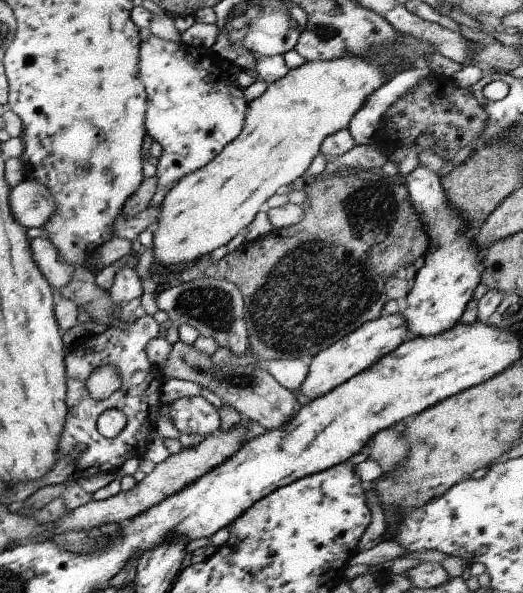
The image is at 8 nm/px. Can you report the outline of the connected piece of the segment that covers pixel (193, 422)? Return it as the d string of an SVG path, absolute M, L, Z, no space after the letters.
M202 396L182 397L168 404L172 425L181 434L206 437L220 427L220 415Z

